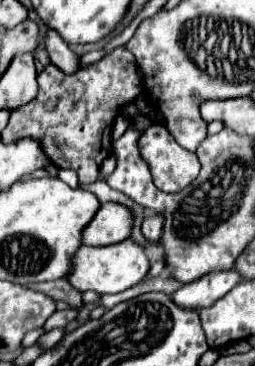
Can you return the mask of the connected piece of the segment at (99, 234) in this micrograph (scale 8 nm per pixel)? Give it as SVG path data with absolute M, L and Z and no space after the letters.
M103 203L91 223L83 229L81 243L89 247L103 247L121 243L131 233L131 213L119 203Z

